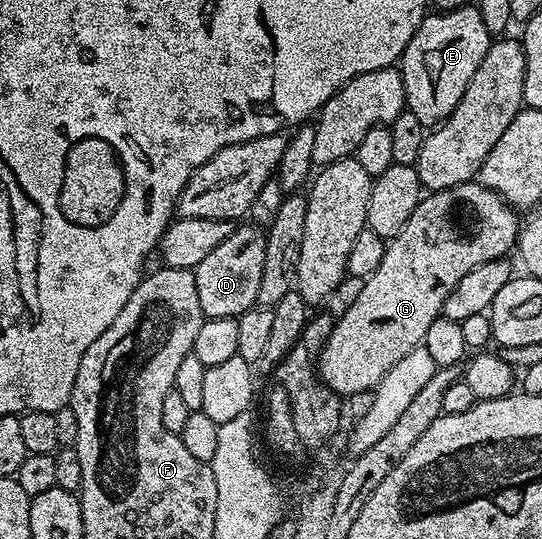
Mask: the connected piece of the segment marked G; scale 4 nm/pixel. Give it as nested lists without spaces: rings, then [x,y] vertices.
[[[475,179],[468,180],[464,184],[455,184],[446,190],[438,190],[437,192],[428,192],[419,202],[418,206],[414,206],[414,214],[410,214],[410,218],[406,222],[406,226],[402,226],[402,230],[398,230],[398,234],[385,247],[382,254],[382,262],[372,274],[364,278],[362,291],[358,294],[356,301],[351,303],[350,310],[346,310],[335,321],[332,333],[325,346],[320,351],[318,357],[318,375],[328,388],[332,389],[337,396],[343,398],[350,395],[358,395],[360,392],[372,392],[382,382],[382,378],[386,378],[386,374],[394,367],[398,366],[398,362],[402,362],[402,358],[406,358],[406,354],[410,354],[410,350],[421,347],[426,338],[426,330],[430,330],[430,326],[442,315],[444,311],[444,303],[446,298],[450,298],[450,294],[454,290],[454,286],[458,286],[458,282],[466,274],[470,274],[470,270],[474,270],[478,266],[482,266],[486,262],[494,262],[495,260],[505,259],[509,255],[508,251],[517,247],[520,239],[520,230],[522,220],[519,220],[517,209],[513,208],[508,201],[497,194],[494,190],[490,190],[477,182]]]

